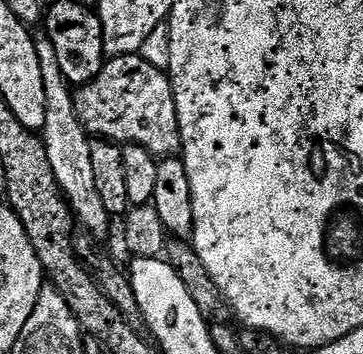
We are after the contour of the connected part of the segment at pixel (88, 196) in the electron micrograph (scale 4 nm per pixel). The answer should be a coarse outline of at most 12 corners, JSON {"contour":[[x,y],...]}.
{"contour":[[45,36],[41,137],[78,225],[103,238],[113,218],[93,180],[92,139]]}

